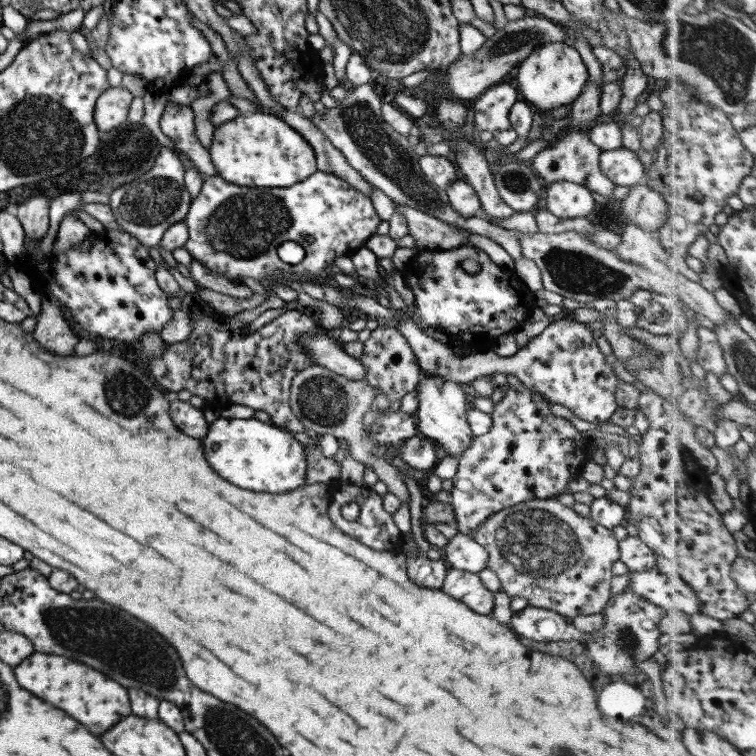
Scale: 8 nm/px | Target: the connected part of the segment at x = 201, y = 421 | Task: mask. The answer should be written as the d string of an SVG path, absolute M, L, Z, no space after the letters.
M179 399L170 402L170 416L184 434L192 438L204 438L208 430L208 422L204 418L204 409L190 405L189 401Z

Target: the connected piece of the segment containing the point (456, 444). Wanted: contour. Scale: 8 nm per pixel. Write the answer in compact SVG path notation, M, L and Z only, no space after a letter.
M421 373L415 390L418 392L418 414L416 414L418 424L416 424L416 428L419 435L436 442L438 448L442 450L442 456L462 457L462 452L466 451L466 447L474 439L466 420L468 400L466 400L467 393L464 392L462 383L438 375Z

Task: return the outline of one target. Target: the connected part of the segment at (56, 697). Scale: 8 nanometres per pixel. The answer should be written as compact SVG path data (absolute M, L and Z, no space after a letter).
M34 651L34 654L22 660L13 669L16 672L18 684L24 690L58 706L78 722L86 724L92 734L106 732L110 726L114 726L118 720L130 714L130 702L124 686L106 678L102 672L94 668L88 668L78 662L70 662L66 656L38 654Z

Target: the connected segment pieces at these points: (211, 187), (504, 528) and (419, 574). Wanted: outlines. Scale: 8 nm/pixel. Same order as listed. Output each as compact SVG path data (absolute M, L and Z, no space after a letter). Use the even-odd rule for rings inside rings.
M317 171L309 178L306 178L306 180L302 180L302 182L298 182L292 186L271 189L234 186L234 184L227 182L225 179L222 179L217 175L207 177L202 184L202 188L200 189L200 193L198 193L197 198L191 202L185 222L186 226L188 226L189 237L183 248L188 250L190 256L194 256L196 260L200 260L200 264L204 264L206 268L216 270L216 272L220 272L220 274L228 276L230 280L244 283L244 278L246 278L246 276L248 276L248 278L252 278L252 280L258 280L258 282L268 282L268 280L272 280L272 278L274 278L274 270L278 272L278 274L293 274L292 276L295 279L302 281L318 280L318 278L320 278L321 270L324 270L326 266L332 266L332 264L335 264L334 258L338 258L338 256L350 257L356 250L364 247L366 240L376 233L378 225L382 222L382 219L378 216L371 199L368 198L368 195L358 192L354 186L350 186L350 184L337 178L334 174L326 174L324 172ZM288 241L296 242L304 248L305 256L304 260L302 260L300 264L294 264L294 266L292 266L292 264L286 264L286 262L282 262L280 257L277 255L276 249L278 246L280 246L282 242Z
M530 499L500 510L475 530L474 541L488 553L488 566L500 579L500 591L524 598L529 606L557 612L574 618L601 614L611 596L613 564L620 557L619 541L612 529L562 506L558 499Z
M427 556L415 557L407 563L407 574L414 585L439 589L450 570L444 558L432 560Z

